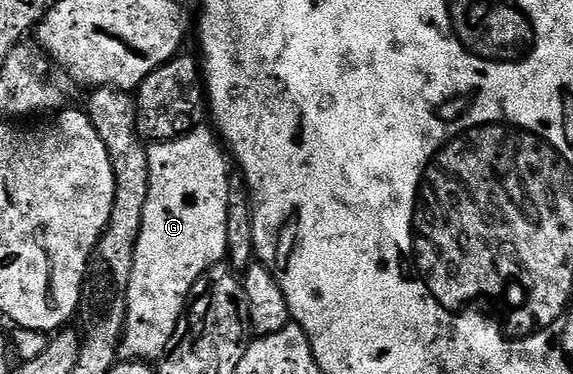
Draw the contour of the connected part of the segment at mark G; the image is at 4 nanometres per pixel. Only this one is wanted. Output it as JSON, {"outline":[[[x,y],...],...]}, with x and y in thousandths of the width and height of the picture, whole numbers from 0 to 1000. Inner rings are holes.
{"outline":[[[344,340],[321,366],[258,398],[262,489],[223,759],[223,845],[213,893],[218,957],[277,957],[309,898],[339,757],[361,719],[393,695],[396,428],[393,390],[363,340]]]}

